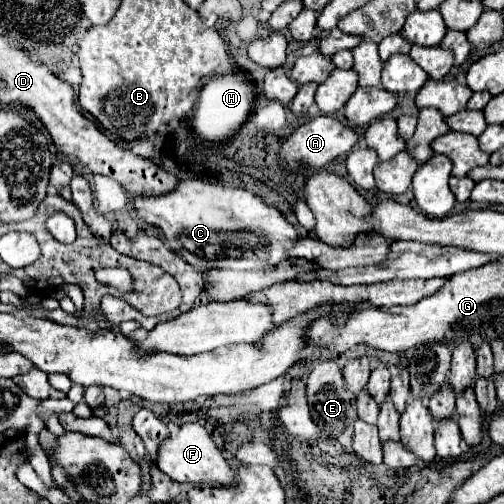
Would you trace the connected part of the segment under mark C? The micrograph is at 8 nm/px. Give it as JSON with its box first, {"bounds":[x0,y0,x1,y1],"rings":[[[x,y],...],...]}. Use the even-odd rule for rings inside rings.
{"bounds":[133,179,299,271],"rings":[[[185,179],[167,195],[137,195],[133,205],[137,215],[159,227],[171,241],[171,247],[195,267],[245,271],[261,261],[279,263],[299,241],[299,231],[285,219],[285,215],[247,189]],[[245,233],[251,233],[253,237],[245,237]]]}

